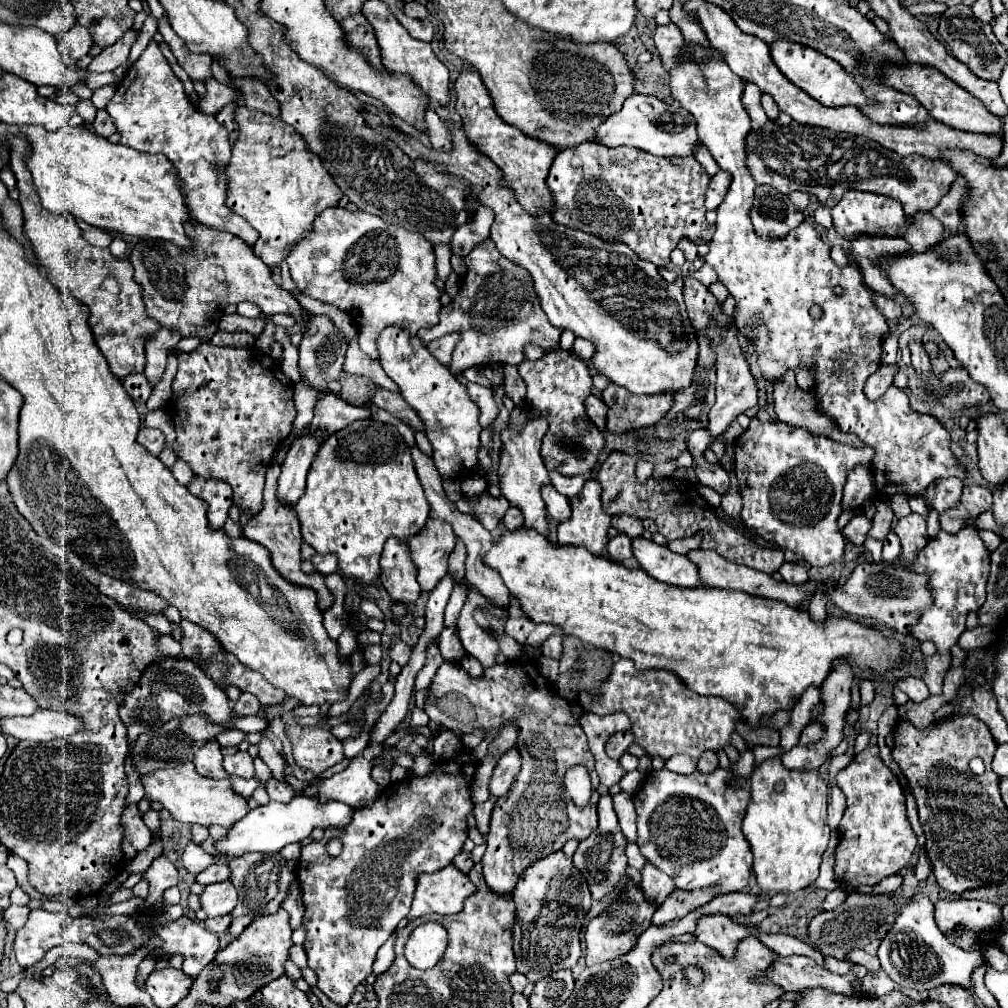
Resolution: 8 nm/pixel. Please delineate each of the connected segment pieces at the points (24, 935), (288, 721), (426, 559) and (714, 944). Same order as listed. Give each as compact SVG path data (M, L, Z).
M33 909L27 923L17 931L15 959L25 969L43 959L43 955L63 943L63 929L71 923L67 913L49 913L45 909Z
M283 713L281 719L291 735L295 765L301 769L309 769L319 775L327 767L333 767L345 759L343 743L333 737L327 727L301 727L291 713Z
M427 519L425 527L407 541L411 561L417 567L417 583L423 591L433 591L447 571L447 559L455 549L457 537L449 523Z
M713 915L699 921L695 935L697 935L697 941L709 945L719 955L725 955L725 959L729 961L735 957L739 941L747 937L747 929L733 923L725 915Z

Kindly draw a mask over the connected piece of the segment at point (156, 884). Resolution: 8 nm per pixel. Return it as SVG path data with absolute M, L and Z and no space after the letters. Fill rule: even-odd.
M159 855L143 873L143 877L149 881L149 897L145 899L145 903L155 909L161 907L163 891L173 885L179 885L179 871L165 855Z

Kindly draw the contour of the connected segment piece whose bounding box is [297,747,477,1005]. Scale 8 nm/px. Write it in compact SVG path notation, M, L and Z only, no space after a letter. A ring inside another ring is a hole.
M461 747L461 751L465 751L467 755L467 761L461 761L463 755L459 755L459 759L445 759L445 761L439 761L435 765L435 771L431 771L429 775L423 775L423 777L413 777L413 779L403 779L399 781L399 789L397 785L393 787L387 787L385 793L379 795L379 799L371 805L371 807L365 807L365 809L355 809L353 811L353 817L351 817L351 823L343 829L339 827L329 827L325 829L325 835L321 841L313 841L309 845L305 845L301 849L301 859L299 859L299 865L297 865L297 877L299 877L299 883L301 883L301 889L303 889L303 903L305 903L305 917L303 917L303 923L307 927L307 941L305 941L305 951L309 955L309 967L317 973L319 977L319 983L317 987L333 1001L345 1005L349 1001L349 997L353 995L355 987L359 983L363 983L369 975L371 975L371 967L373 967L373 961L375 961L375 955L377 955L377 949L393 935L393 931L397 929L399 921L403 917L407 917L409 913L409 907L411 907L411 899L413 899L413 891L415 891L415 879L419 873L433 873L445 865L449 865L453 861L453 857L461 851L463 847L463 841L467 839L467 817L473 813L473 807L475 807L475 801L473 801L473 791L471 791L471 785L473 785L473 779L475 779L475 769L477 769L477 763L475 763L475 757L469 755L471 751L467 747ZM331 837L339 837L343 841L343 851L341 855L337 857L331 857L325 853L325 841L329 841Z

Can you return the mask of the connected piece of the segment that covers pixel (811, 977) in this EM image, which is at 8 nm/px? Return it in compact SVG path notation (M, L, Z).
M803 955L777 957L765 971L765 979L779 985L785 991L803 991L811 987L823 987L833 993L853 995L857 991L851 989L851 981L857 977L865 977L867 969L857 965L849 975L835 975L827 969L821 969L813 959Z

